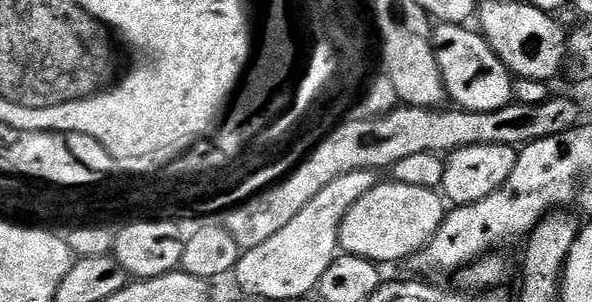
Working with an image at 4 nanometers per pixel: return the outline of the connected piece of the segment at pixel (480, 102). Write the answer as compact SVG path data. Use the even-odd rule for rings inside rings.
M440 24L431 31L430 39L436 55L436 69L440 71L440 79L444 82L444 92L452 98L457 107L470 112L494 112L512 102L513 75L500 58L489 48L488 43L475 29L467 30L464 24Z

